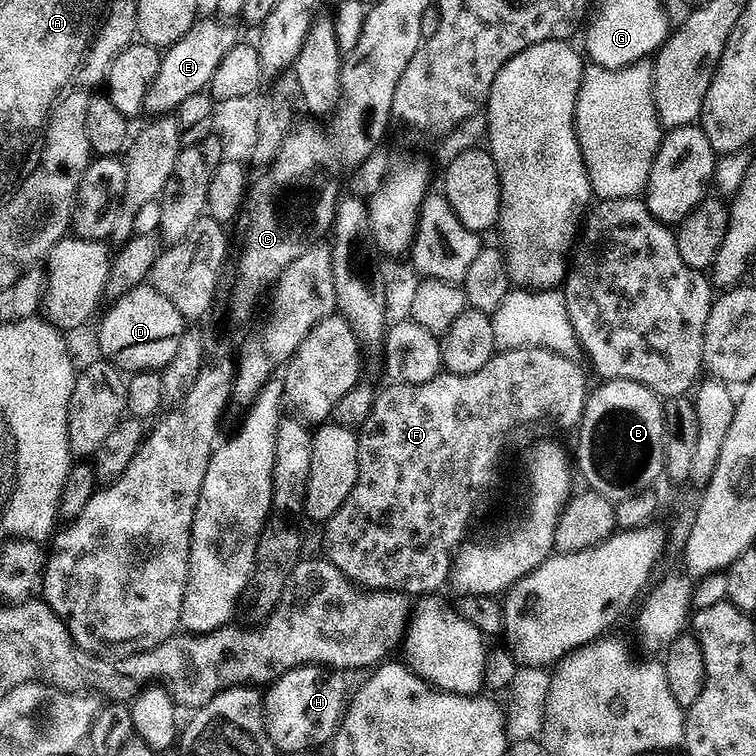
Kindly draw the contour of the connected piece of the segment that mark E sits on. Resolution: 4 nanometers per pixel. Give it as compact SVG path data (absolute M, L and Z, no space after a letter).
M206 16L197 19L186 38L163 53L158 78L146 98L147 111L152 112L155 109L156 114L160 116L177 113L180 106L211 87L212 80L227 54L242 40L233 23L222 22Z

